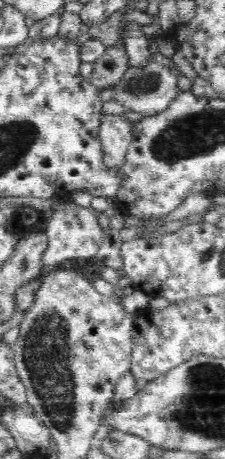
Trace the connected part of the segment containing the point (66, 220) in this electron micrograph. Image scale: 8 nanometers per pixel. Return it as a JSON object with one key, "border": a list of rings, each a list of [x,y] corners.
{"border":[[[60,203],[53,207],[53,214],[51,219],[46,221],[48,227],[44,232],[47,236],[47,246],[41,255],[41,275],[53,271],[68,259],[95,260],[104,237],[103,229],[97,222],[96,212],[92,207],[82,207],[74,203]]]}

